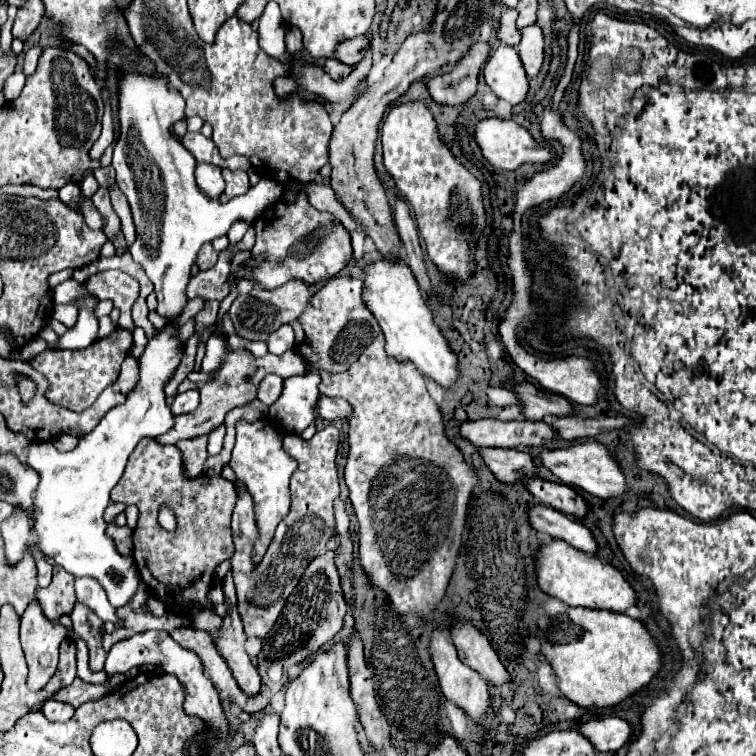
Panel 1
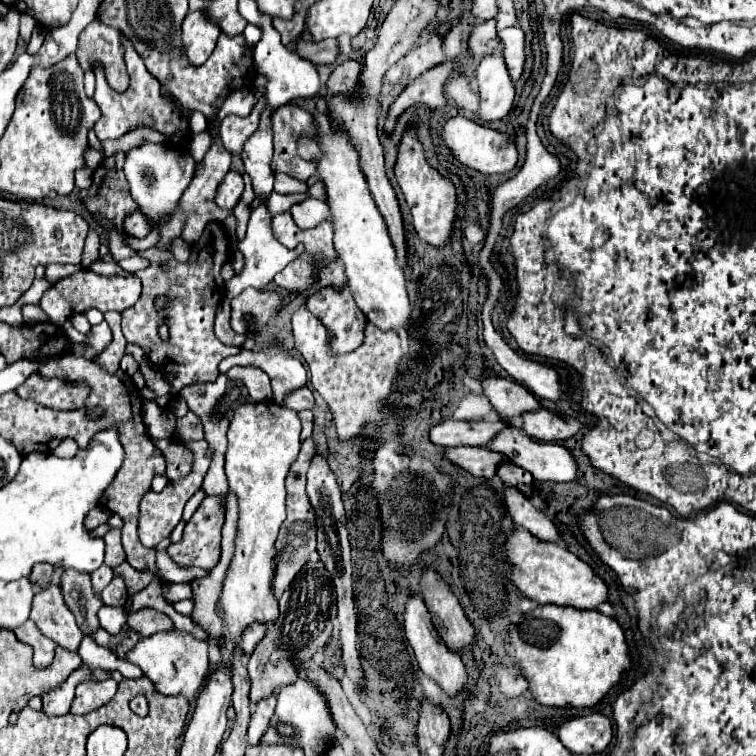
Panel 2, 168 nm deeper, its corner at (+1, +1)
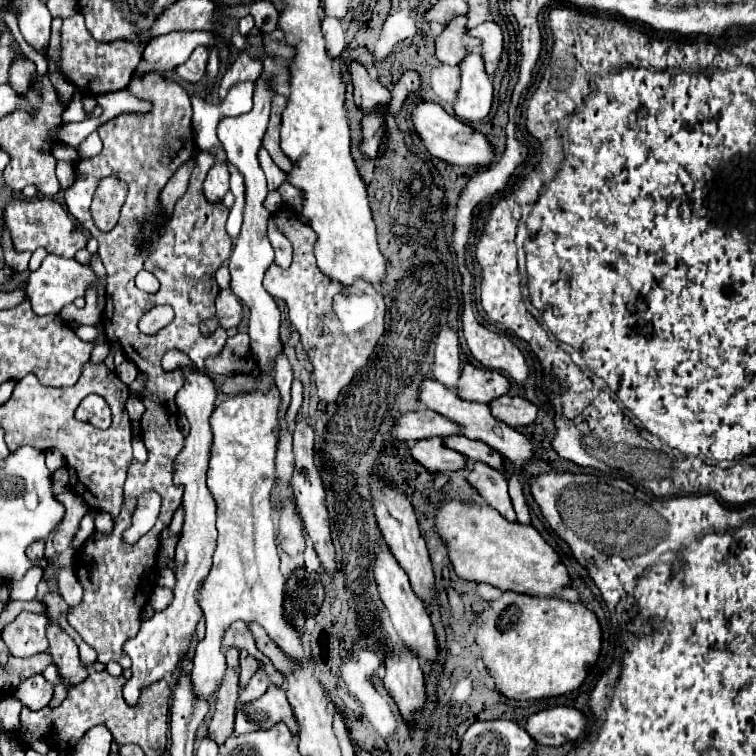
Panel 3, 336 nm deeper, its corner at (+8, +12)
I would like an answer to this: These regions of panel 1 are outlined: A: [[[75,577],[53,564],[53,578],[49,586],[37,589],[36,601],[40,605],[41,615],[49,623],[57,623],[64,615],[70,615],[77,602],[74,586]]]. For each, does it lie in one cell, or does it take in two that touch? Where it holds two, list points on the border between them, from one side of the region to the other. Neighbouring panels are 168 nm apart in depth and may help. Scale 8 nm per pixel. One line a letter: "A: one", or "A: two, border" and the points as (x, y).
A: one

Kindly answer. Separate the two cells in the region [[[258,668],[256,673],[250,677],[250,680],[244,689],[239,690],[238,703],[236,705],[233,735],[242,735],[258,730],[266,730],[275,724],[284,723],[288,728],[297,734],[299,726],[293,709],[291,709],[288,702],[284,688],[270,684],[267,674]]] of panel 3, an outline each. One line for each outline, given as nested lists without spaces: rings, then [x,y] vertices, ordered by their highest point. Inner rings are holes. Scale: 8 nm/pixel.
[[[258,668],[256,673],[250,677],[250,680],[244,689],[239,690],[239,703],[248,703],[253,700],[258,700],[269,688],[270,679],[268,679],[267,674],[262,670],[263,668]]]
[[[270,684],[258,700],[237,703],[233,735],[266,730],[279,723],[286,724],[293,734],[299,732],[297,719],[293,715],[285,689]]]

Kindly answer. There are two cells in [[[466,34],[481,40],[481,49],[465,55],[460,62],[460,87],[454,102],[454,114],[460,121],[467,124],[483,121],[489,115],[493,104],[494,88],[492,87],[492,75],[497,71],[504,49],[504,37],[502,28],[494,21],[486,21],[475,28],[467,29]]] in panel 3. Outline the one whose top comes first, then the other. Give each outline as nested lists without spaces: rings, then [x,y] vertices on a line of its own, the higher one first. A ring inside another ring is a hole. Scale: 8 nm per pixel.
[[[494,20],[486,21],[475,28],[467,29],[466,34],[481,40],[478,53],[483,56],[485,72],[492,77],[498,69],[505,47],[501,26]]]
[[[471,52],[471,54],[465,55],[459,67],[460,87],[453,106],[454,114],[460,121],[465,121],[467,124],[483,121],[489,115],[493,104],[493,78],[485,72],[483,56],[478,52]]]

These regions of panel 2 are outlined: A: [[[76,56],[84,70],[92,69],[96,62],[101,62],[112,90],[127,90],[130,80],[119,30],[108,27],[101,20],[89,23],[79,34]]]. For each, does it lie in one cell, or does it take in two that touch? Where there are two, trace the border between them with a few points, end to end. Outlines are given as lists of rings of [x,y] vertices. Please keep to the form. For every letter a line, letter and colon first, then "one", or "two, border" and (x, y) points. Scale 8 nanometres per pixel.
A: one

